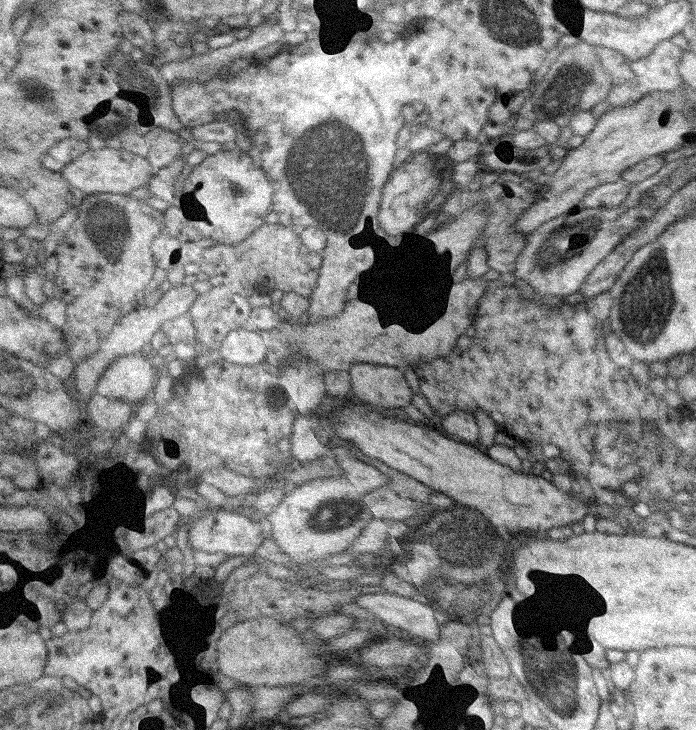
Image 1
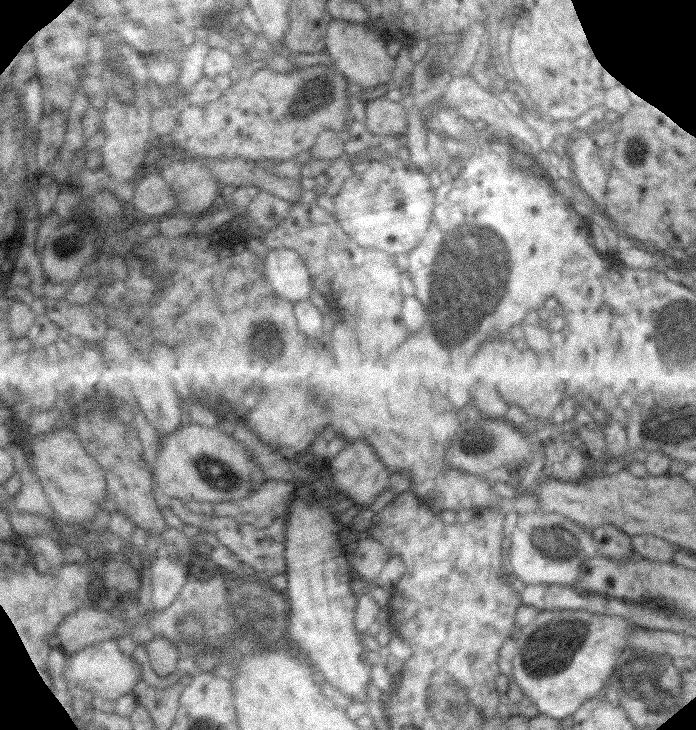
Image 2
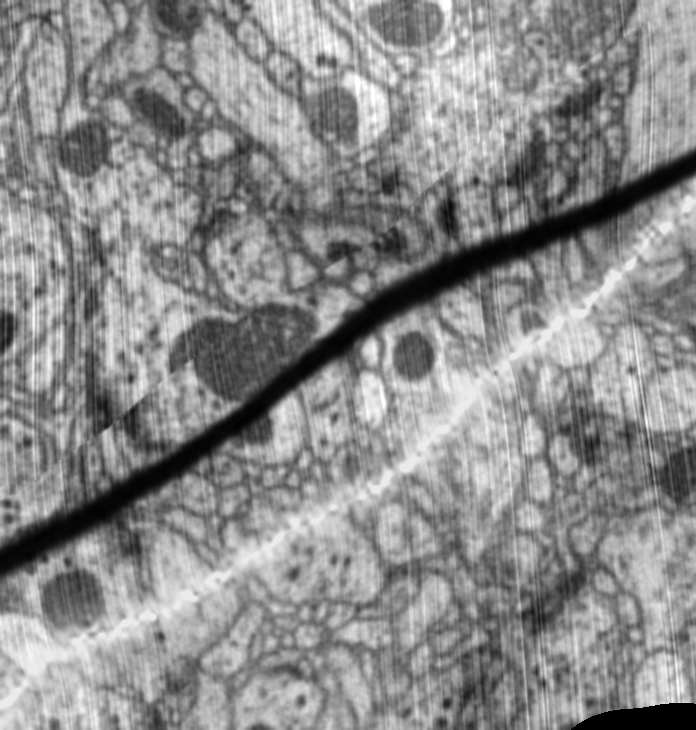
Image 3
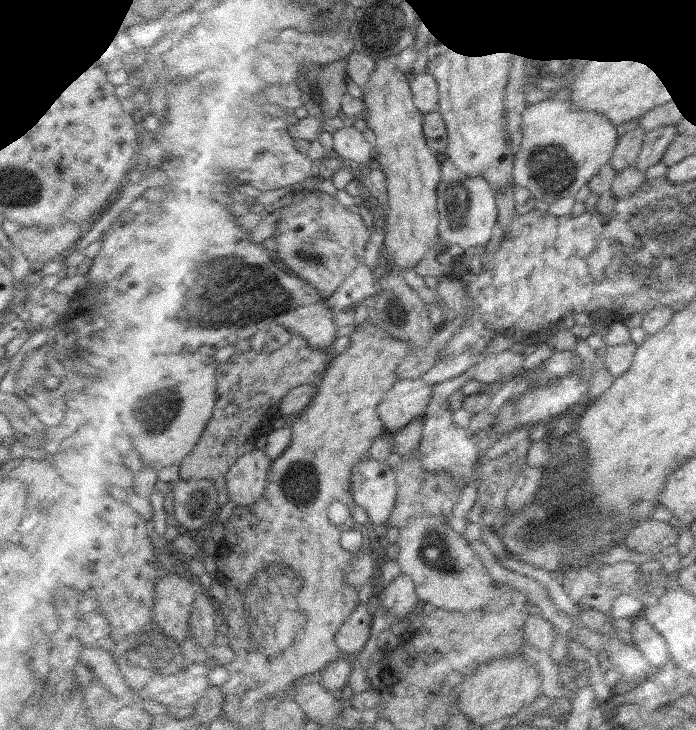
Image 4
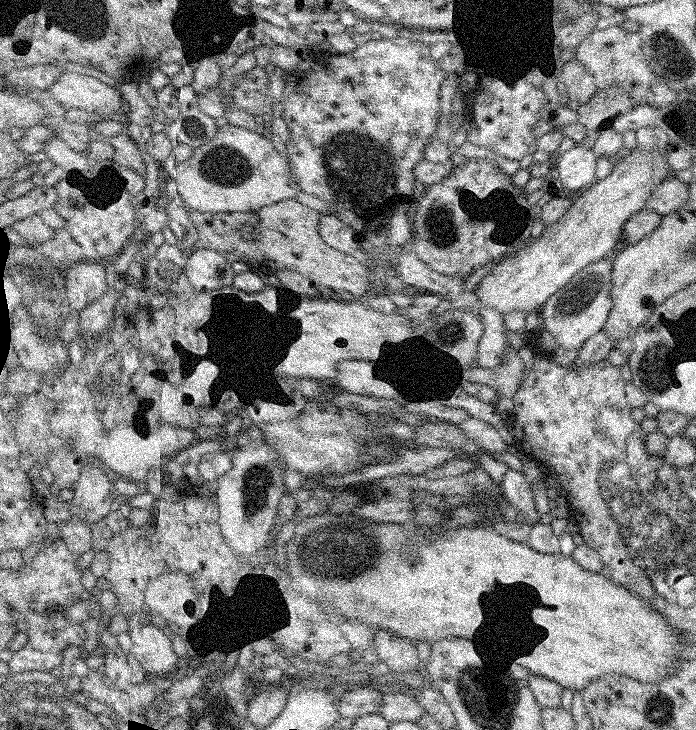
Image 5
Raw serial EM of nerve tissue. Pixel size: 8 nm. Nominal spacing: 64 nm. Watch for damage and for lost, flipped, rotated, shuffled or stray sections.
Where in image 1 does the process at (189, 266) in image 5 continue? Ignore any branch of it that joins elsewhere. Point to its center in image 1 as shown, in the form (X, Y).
(245, 347)

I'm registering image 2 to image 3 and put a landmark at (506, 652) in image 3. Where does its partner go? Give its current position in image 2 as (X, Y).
(29, 170)

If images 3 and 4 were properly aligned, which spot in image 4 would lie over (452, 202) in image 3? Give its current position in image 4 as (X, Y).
(457, 320)

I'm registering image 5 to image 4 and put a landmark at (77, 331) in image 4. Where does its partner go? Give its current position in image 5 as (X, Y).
(296, 62)

